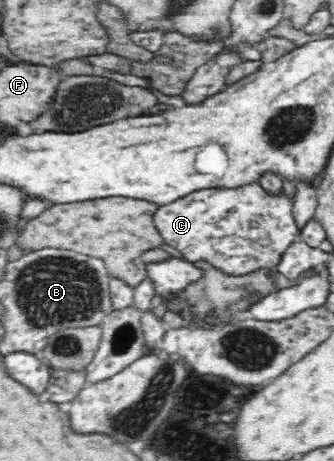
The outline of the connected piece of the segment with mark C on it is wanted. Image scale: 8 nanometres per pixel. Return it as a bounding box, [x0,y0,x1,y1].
[153,183,300,276]

